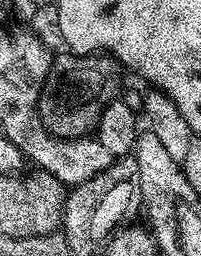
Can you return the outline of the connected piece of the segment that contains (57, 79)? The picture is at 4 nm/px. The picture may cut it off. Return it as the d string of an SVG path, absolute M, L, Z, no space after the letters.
M62 52L59 58L57 55L53 59L40 103L40 118L45 129L60 138L87 137L97 127L98 118L106 105L119 97L118 70L120 71L120 66L115 59L97 53L75 56Z

